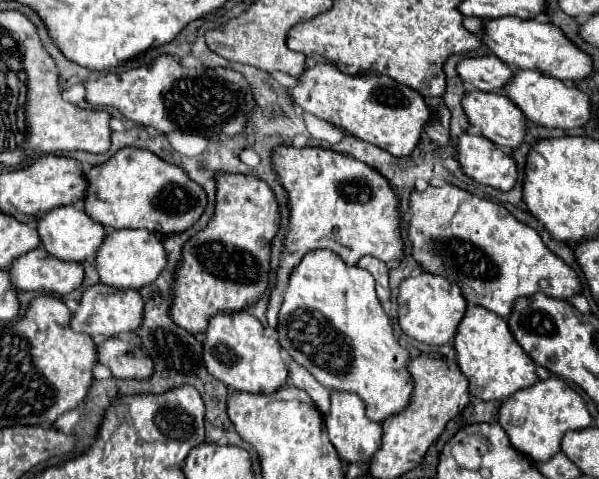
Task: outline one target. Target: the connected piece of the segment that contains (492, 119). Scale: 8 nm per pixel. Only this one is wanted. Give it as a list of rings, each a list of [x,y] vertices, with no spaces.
[[[468,91],[462,97],[462,109],[468,117],[468,123],[480,131],[482,137],[490,139],[498,149],[511,152],[524,141],[524,125],[526,117],[524,113],[510,103],[506,95],[500,93],[484,93],[484,91]]]

